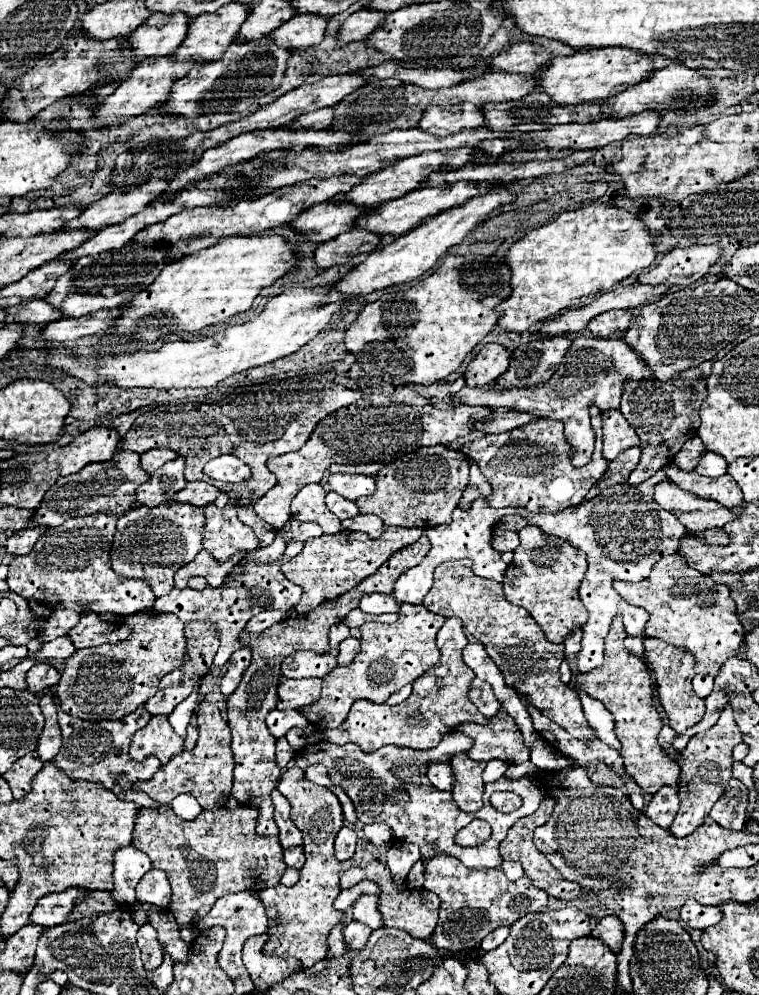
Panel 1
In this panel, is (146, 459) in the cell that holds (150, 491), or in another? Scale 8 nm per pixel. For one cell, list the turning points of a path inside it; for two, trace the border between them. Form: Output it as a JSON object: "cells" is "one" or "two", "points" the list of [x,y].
{"cells":"two","points":[[150,475],[153,474],[155,470],[161,468],[161,466],[164,466],[167,462],[175,460],[175,458],[178,457]]}

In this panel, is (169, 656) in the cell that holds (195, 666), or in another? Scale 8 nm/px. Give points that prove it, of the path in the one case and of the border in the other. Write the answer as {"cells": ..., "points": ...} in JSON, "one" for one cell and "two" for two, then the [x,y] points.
{"cells":"two","points":[[144,705],[155,696],[160,681],[184,664],[184,651],[186,648],[184,623]]}

